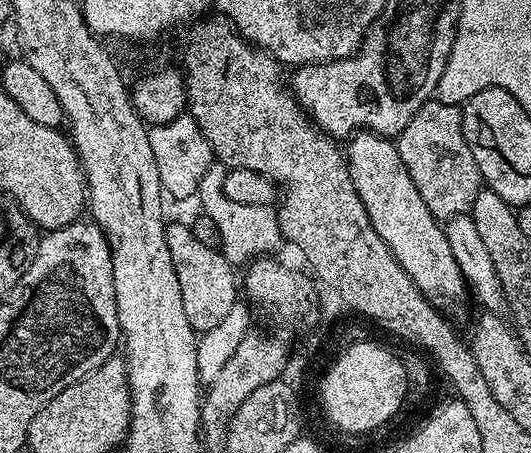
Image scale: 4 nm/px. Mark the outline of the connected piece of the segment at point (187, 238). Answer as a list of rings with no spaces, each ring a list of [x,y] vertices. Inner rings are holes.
[[[170,223],[165,229],[167,250],[171,250],[171,263],[179,277],[179,291],[183,294],[183,310],[193,331],[202,334],[219,325],[228,316],[233,303],[239,300],[239,276],[234,265],[216,248],[208,248],[195,238],[188,223]]]

